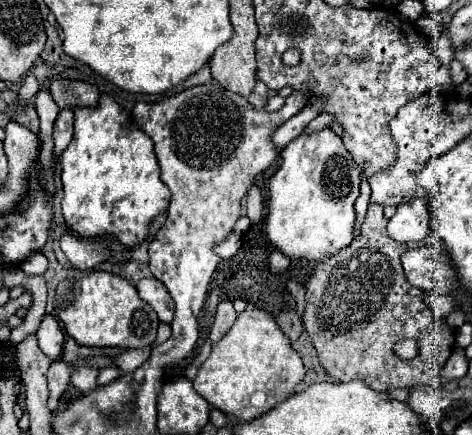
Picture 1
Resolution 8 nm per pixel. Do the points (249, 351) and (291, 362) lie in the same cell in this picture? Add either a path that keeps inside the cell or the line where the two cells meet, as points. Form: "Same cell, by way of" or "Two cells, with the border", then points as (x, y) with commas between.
Same cell, by way of (269, 372), (277, 365)

